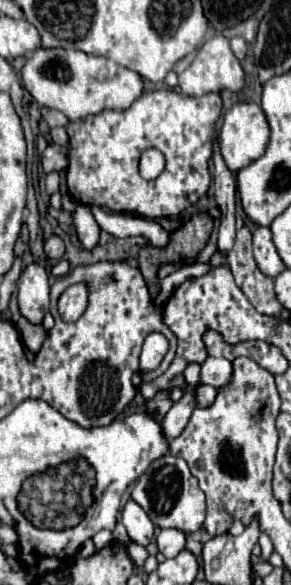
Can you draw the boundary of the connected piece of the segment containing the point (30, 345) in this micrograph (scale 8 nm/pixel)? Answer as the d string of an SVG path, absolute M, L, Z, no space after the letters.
M20 318L20 320L16 322L16 328L18 328L18 332L20 332L20 336L22 336L22 342L26 344L26 348L36 354L36 352L40 350L40 346L42 346L44 338L46 338L44 326L34 326L34 324L26 322L26 318Z

